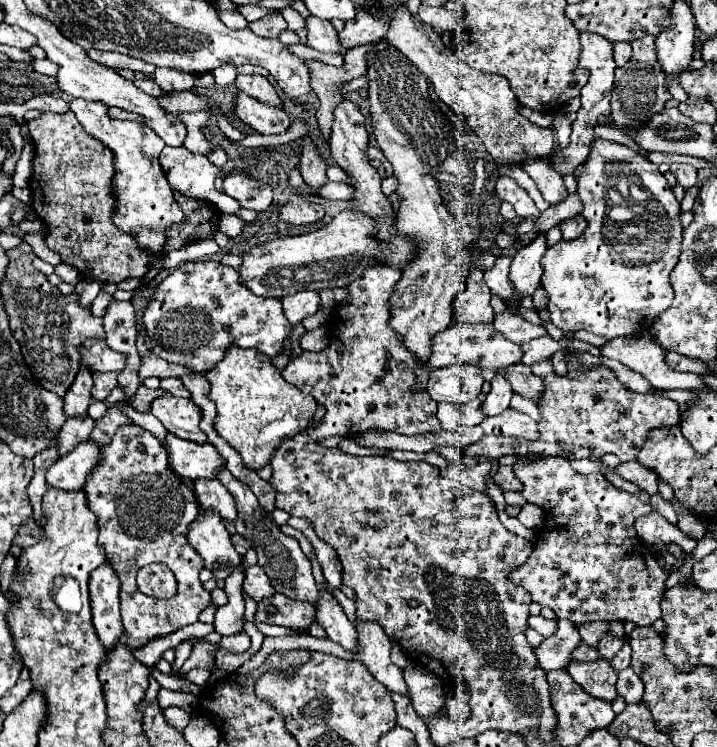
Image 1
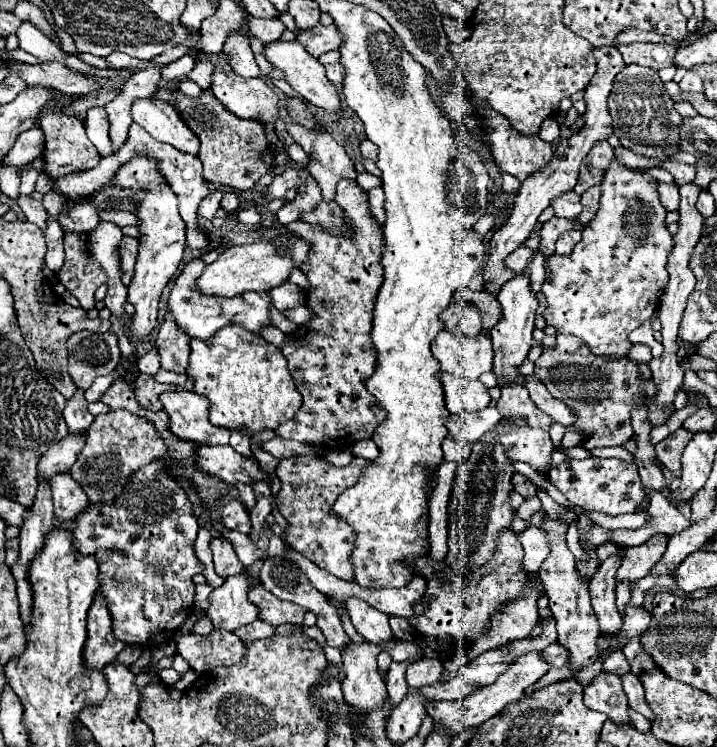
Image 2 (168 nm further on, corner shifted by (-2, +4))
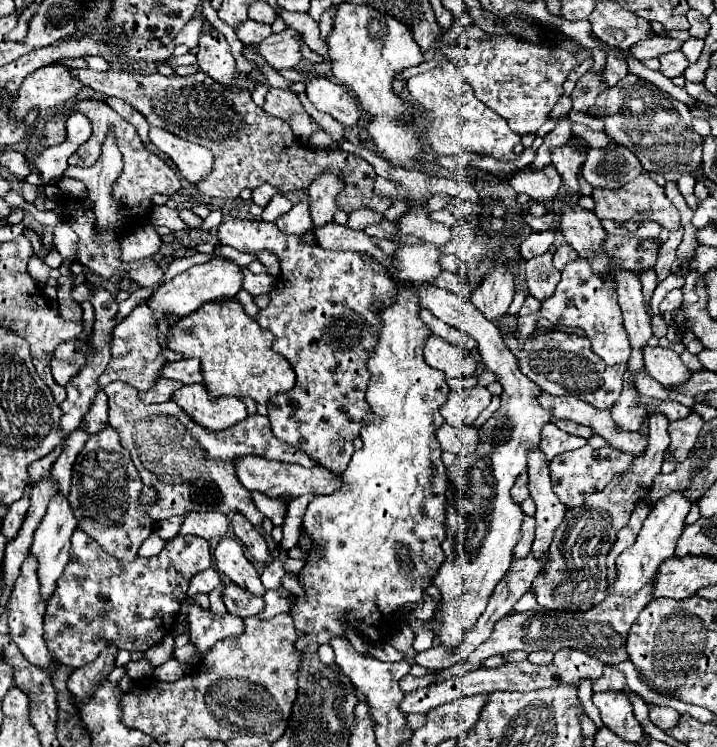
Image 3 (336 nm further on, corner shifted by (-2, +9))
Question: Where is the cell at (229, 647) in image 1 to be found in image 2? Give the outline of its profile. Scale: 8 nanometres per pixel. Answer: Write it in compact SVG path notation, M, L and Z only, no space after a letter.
M256 620L244 628L236 630L236 636L240 636L242 640L260 640L260 638L268 638L276 632L276 626L264 622L264 620Z

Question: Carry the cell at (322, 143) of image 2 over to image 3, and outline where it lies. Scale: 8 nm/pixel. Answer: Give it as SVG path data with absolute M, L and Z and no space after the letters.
M324 171L316 177L316 181L310 183L308 187L308 195L310 195L310 213L312 213L312 225L324 225L328 221L332 221L338 203L336 197L342 193L344 189L344 179Z

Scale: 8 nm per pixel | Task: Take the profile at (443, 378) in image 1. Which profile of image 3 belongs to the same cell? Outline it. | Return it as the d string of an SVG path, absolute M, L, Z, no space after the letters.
M482 385L464 389L464 391L450 391L446 403L440 407L440 413L446 423L464 427L476 421L476 417L490 405L490 391Z

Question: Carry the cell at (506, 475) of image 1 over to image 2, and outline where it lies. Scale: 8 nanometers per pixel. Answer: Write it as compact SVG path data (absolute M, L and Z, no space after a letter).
M514 474L512 484L514 484L514 490L516 490L518 494L522 494L524 498L532 498L532 496L536 496L536 492L538 492L538 488L536 488L526 476L522 476L522 474Z

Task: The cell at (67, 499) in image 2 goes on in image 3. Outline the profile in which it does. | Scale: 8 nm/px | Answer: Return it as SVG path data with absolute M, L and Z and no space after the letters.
M60 491L50 499L48 511L40 523L40 527L34 533L34 543L32 543L32 553L38 557L40 561L40 585L42 585L42 597L44 601L48 601L48 597L54 593L56 589L56 581L60 577L60 573L64 571L64 565L68 563L68 551L70 551L70 537L76 529L76 517L72 513L72 505L68 501L66 495L62 495Z

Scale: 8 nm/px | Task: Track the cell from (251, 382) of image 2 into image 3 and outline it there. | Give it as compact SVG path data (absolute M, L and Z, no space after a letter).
M204 303L200 309L196 309L196 313L180 319L180 325L176 325L172 333L168 333L166 343L172 351L182 353L184 359L200 359L204 385L212 399L232 395L238 399L252 397L256 403L268 403L270 397L294 389L294 371L284 355L272 351L272 333L268 333L252 317L248 317L240 303Z

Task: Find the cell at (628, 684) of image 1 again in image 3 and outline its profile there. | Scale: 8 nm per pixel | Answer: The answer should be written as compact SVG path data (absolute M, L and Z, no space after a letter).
M648 703L648 711L650 711L650 721L660 729L670 729L670 725L676 725L676 721L680 717L680 713L676 709L660 707L660 705L652 705L652 703Z

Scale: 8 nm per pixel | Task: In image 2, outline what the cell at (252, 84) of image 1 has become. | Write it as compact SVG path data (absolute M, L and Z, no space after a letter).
M230 32L226 36L222 52L226 52L226 56L230 58L230 66L236 74L246 76L246 78L260 76L260 68L254 62L254 54L250 50L250 40L244 34Z

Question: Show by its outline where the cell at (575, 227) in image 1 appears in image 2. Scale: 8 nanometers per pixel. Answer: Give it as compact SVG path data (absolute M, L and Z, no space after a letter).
M570 230L570 232L564 232L564 234L558 238L558 242L556 242L556 254L560 254L560 256L570 254L570 252L572 252L572 248L580 242L580 238L582 238L580 230Z

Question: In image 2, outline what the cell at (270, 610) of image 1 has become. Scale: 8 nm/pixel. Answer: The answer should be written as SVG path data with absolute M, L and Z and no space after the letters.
M260 586L260 618L264 622L270 624L296 624L300 626L304 622L304 608L296 606L292 602L282 602L280 598L276 598L274 594L268 594L262 586Z

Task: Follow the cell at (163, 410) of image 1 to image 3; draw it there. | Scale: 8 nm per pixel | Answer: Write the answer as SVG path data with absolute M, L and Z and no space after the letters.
M184 385L174 395L172 401L182 407L184 413L192 417L200 427L210 431L222 431L238 421L246 419L246 407L236 397L220 397L220 401L210 401L204 385Z

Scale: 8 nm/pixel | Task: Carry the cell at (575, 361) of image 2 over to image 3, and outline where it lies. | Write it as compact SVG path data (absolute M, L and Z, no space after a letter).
M550 331L538 333L534 339L526 339L522 345L516 341L514 333L508 333L506 345L516 357L520 359L520 371L532 379L540 389L556 395L580 395L582 401L598 407L598 409L612 409L622 393L622 375L626 371L626 363L620 365L606 365L600 355L596 355L590 347L588 337L580 337L566 331Z

